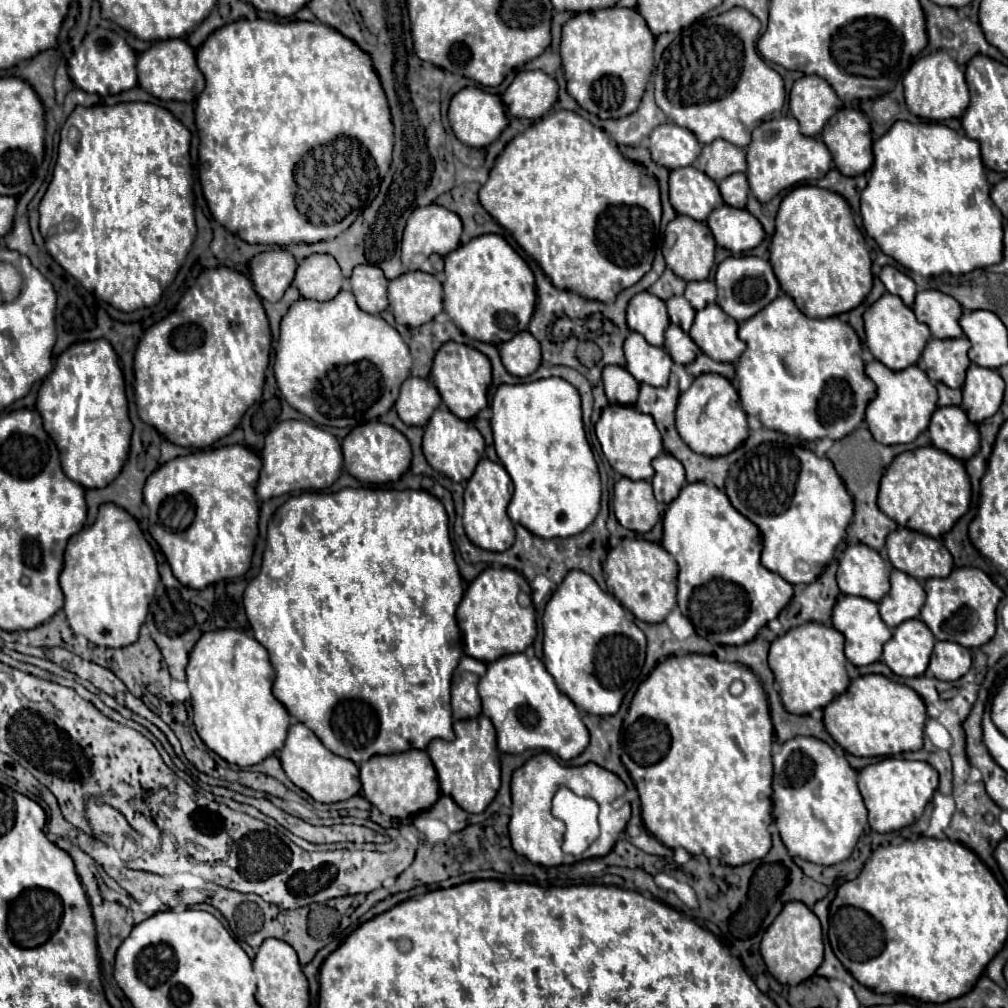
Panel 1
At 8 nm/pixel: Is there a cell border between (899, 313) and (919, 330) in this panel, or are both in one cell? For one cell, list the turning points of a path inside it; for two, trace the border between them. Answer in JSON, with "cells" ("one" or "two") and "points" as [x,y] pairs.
{"cells":"one","points":[[910,318]]}

